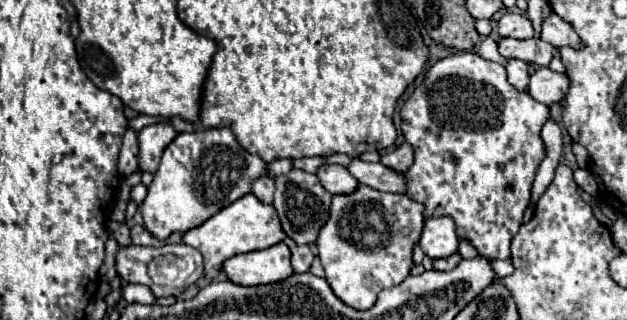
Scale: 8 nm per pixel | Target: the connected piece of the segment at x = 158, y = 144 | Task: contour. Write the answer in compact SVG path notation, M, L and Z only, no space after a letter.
M170 123L146 125L138 131L138 169L156 173L162 151L176 137L176 129Z

